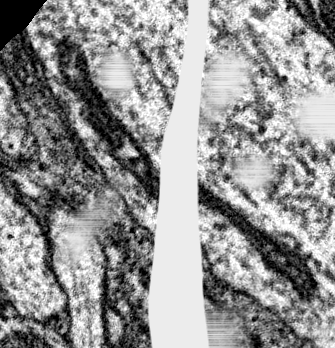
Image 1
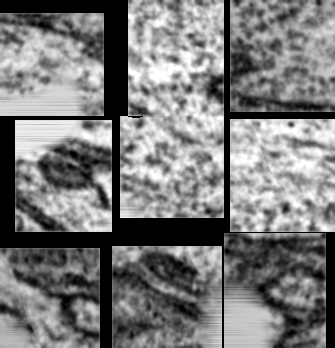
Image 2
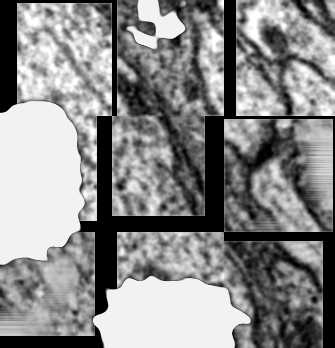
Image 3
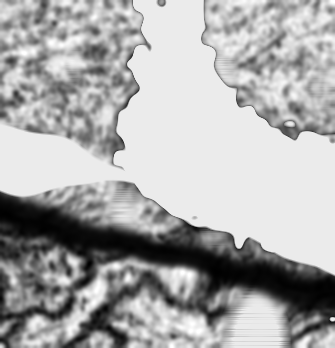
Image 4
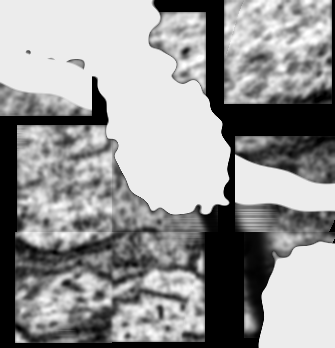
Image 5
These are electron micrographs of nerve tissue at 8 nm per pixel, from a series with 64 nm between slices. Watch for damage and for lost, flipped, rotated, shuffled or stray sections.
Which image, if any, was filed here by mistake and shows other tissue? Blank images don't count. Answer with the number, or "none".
none

